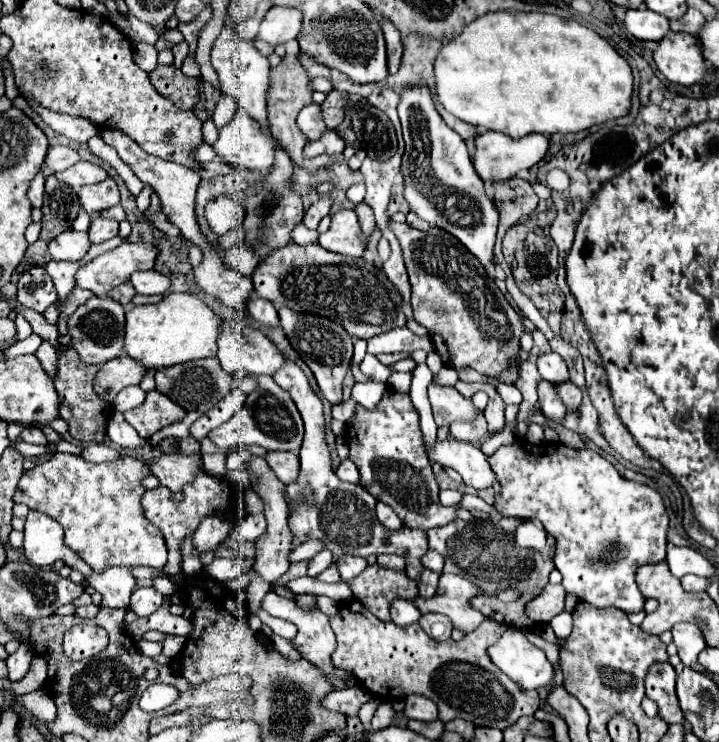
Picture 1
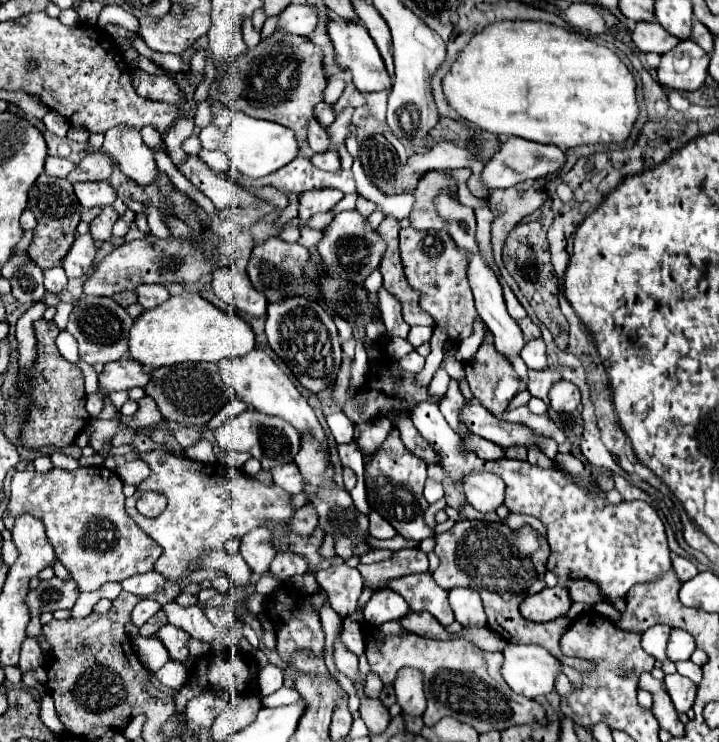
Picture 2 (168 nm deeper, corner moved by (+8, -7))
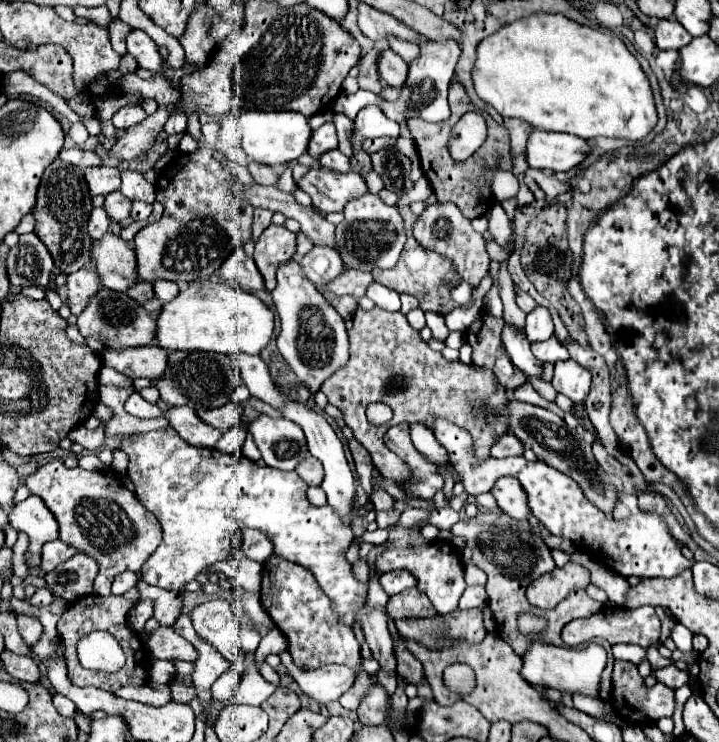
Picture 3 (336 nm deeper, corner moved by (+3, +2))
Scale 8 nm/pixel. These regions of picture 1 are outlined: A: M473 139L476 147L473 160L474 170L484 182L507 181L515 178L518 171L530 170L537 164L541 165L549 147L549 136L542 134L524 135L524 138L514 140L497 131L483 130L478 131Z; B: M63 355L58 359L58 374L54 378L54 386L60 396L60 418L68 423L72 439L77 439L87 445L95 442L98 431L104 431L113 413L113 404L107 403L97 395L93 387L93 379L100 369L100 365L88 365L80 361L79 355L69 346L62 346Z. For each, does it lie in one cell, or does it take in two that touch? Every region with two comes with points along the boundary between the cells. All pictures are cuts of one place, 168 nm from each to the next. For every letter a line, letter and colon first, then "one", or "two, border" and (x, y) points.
A: one
B: one

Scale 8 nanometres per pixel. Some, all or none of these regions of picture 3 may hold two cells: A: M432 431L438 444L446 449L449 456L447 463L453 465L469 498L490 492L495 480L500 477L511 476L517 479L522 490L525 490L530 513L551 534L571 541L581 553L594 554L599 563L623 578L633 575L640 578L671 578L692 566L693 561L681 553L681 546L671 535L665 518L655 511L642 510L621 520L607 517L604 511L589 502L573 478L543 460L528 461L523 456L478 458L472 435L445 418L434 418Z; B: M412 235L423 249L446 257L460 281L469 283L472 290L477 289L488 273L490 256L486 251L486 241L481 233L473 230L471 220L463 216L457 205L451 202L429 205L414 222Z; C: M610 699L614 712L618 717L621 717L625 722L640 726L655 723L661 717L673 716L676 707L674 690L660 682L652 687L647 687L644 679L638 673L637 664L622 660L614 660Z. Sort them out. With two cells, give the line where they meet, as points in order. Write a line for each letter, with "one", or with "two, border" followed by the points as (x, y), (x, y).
A: one
B: one
C: one

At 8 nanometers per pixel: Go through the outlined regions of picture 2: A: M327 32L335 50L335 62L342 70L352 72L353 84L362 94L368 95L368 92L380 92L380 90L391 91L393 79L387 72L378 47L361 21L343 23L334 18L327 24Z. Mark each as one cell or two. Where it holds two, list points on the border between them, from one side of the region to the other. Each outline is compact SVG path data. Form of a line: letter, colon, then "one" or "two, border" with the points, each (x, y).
A: one

